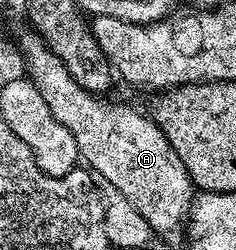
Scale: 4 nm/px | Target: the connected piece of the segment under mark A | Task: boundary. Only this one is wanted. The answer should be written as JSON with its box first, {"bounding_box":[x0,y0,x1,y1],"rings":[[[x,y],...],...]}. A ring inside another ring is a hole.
{"bounding_box":[21,35,193,234],"rings":[[[37,35],[30,36],[21,41],[26,76],[35,84],[37,91],[41,91],[41,99],[49,103],[49,111],[53,111],[53,119],[69,127],[73,139],[77,139],[77,151],[86,168],[96,178],[104,182],[107,180],[115,188],[114,192],[125,198],[149,223],[152,234],[175,233],[178,229],[180,232],[191,212],[193,186],[189,171],[185,171],[185,163],[177,159],[177,151],[173,151],[169,139],[165,139],[163,132],[155,126],[146,112],[138,113],[133,106],[122,105],[119,101],[103,101],[107,99],[81,87],[77,79],[73,79],[62,59],[53,50],[47,48],[42,38]]]}

